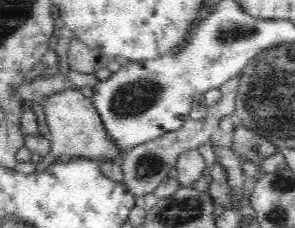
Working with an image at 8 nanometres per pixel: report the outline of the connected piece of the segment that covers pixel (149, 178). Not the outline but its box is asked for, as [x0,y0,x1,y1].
[120,76,238,197]

